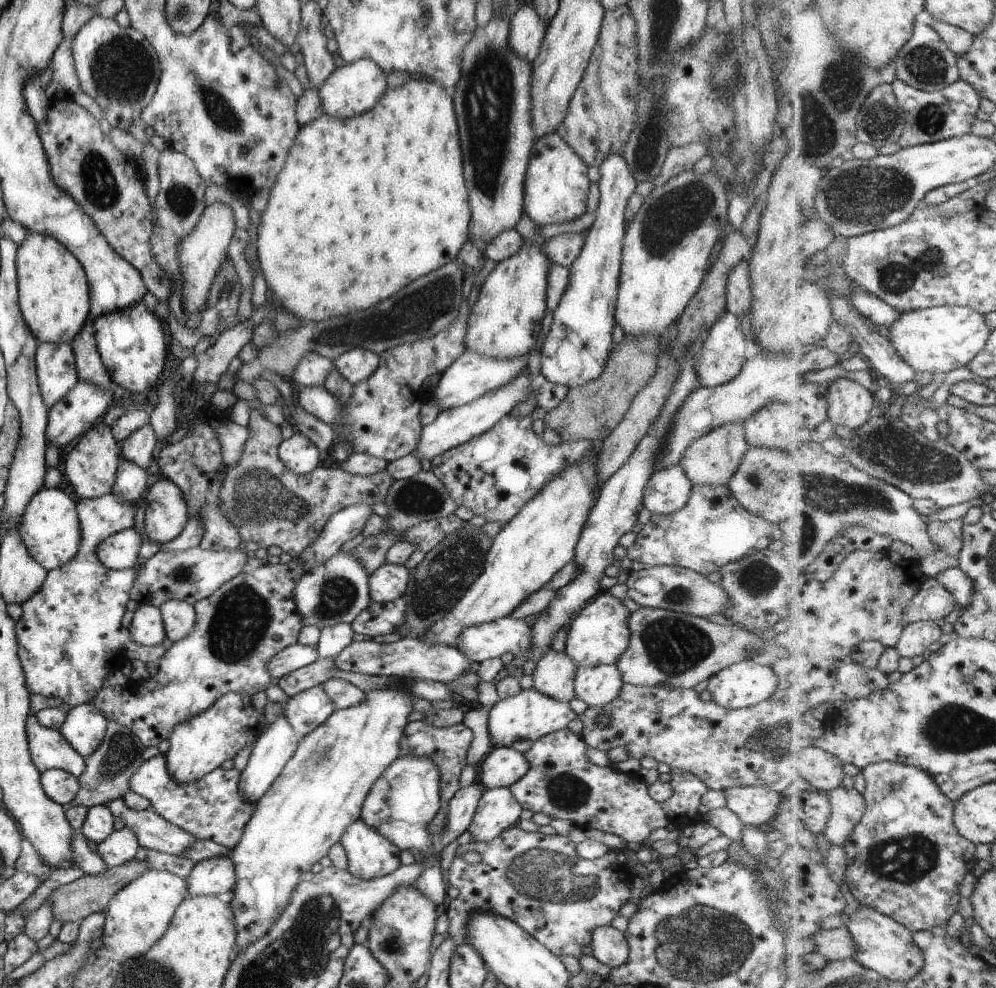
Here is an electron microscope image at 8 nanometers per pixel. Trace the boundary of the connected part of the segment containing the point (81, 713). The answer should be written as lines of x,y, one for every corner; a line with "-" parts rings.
88,703
65,708
65,720
57,732
82,758
93,752
103,738
105,716

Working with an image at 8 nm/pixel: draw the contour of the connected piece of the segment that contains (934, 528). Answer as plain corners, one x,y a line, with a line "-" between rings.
928,517
925,519
933,543
936,543
939,550
943,550
947,556
957,558
963,549
964,520
941,522

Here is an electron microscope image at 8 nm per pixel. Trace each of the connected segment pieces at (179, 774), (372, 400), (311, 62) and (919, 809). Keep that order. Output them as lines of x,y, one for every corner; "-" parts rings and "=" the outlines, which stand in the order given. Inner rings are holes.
251,691
225,692
211,706
183,722
177,722
169,734
169,750
166,752
169,776
179,782
197,782
218,768
225,760
233,759
243,747
253,744
265,730
267,720
250,702
=
462,300
457,318
435,336
381,352
377,369
365,380
352,385
347,402
337,400
337,395
323,386
299,388
297,402
302,410
329,425
352,453
364,453
387,463
412,454
421,433
419,410
432,392
427,389
425,378
445,371
466,350
468,315
469,306
=
315,1
300,4
300,28
295,50
303,55
308,87
318,89
334,70
334,54
325,48
327,38
321,30
322,11
=
878,762
860,770
865,778
866,813
844,850
848,860
847,881
855,900
903,924
911,933
945,928
957,913
961,886
970,873
967,864
976,860
975,846
956,826
957,804
941,791
937,780
919,766

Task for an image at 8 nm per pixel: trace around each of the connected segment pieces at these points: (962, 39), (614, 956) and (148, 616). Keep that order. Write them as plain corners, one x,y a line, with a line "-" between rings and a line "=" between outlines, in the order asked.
928,11
921,14
917,20
931,26
933,30
937,30
941,39
957,57
965,57
965,54
971,50
975,37
967,30
935,20
=
610,925
592,931
590,947
593,957
611,968
624,964
629,954
624,934
=
145,602
137,605
128,630
132,641
143,646
156,646
166,638
159,608

